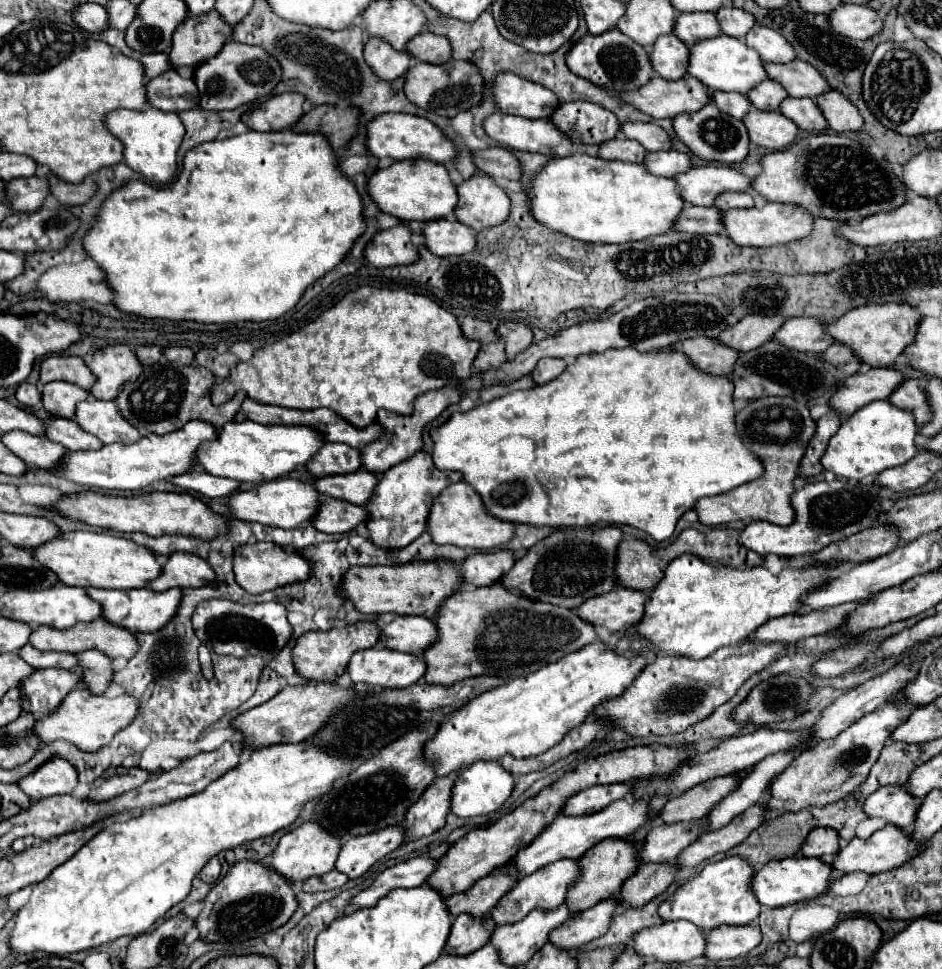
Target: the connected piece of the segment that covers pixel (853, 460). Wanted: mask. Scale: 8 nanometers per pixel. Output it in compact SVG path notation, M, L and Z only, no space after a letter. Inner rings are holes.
M876 400L840 424L840 430L830 438L820 464L826 472L834 472L836 478L862 480L866 476L876 476L882 470L906 464L912 456L916 456L916 432L918 428L910 412L892 406L888 400Z

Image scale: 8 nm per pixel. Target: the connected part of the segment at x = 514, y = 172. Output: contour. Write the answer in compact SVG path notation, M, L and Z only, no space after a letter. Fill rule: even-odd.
M488 148L474 152L474 162L480 168L480 172L496 178L508 178L508 180L520 180L522 178L522 164L516 158L516 154L508 148Z

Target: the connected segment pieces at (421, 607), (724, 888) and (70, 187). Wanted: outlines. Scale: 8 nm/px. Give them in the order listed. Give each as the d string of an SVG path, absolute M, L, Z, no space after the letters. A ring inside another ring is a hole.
M412 562L402 566L376 566L376 568L350 568L344 574L342 598L352 600L354 608L362 614L384 614L382 610L402 610L394 614L416 614L434 618L438 606L446 596L462 584L458 564L450 562Z
M728 856L720 862L708 864L696 878L680 886L662 906L660 916L664 920L688 920L704 932L722 924L742 926L750 924L760 914L760 902L752 892L752 878L756 868L742 856Z
M48 174L48 180L50 180L50 190L52 194L56 196L56 200L60 204L66 204L66 206L82 206L86 204L98 190L96 182L92 180L92 176L88 176L84 182L80 184L72 184L72 182L66 182L66 180L60 180L58 176L54 174Z

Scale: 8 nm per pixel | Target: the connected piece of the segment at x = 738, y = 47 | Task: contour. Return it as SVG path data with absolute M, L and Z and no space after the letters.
M720 34L710 40L702 40L700 44L694 44L690 48L688 74L702 80L712 92L724 90L724 92L742 92L742 94L746 94L752 86L768 78L768 74L764 72L764 62L760 60L760 54L750 46L746 46L744 40L732 38L726 34Z

